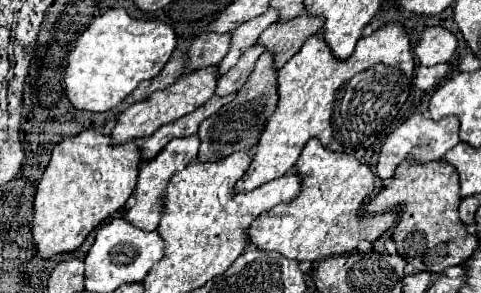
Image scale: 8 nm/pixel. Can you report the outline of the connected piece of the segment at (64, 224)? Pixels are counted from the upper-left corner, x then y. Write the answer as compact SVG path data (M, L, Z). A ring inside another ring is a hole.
M88 128L80 134L66 138L64 142L56 144L52 150L52 158L48 168L42 174L42 180L36 188L36 200L34 200L34 220L32 220L32 236L38 246L38 252L42 258L50 258L60 252L72 252L76 250L84 238L108 216L124 208L126 200L134 192L138 170L140 170L142 154L138 148L138 140L130 140L126 144L112 144L110 134L104 134L102 128Z

